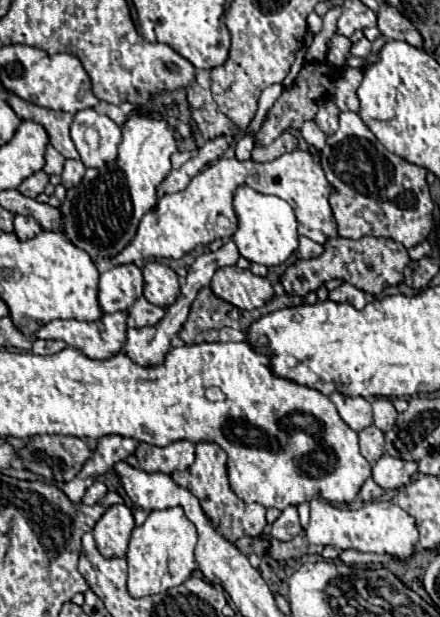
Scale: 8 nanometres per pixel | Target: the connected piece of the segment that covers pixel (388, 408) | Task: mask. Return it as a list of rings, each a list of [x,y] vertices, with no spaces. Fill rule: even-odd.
[[[378,398],[378,400],[372,402],[372,410],[374,410],[374,424],[382,432],[392,430],[394,422],[396,422],[396,416],[398,416],[398,412],[392,406],[392,402],[388,398]]]

